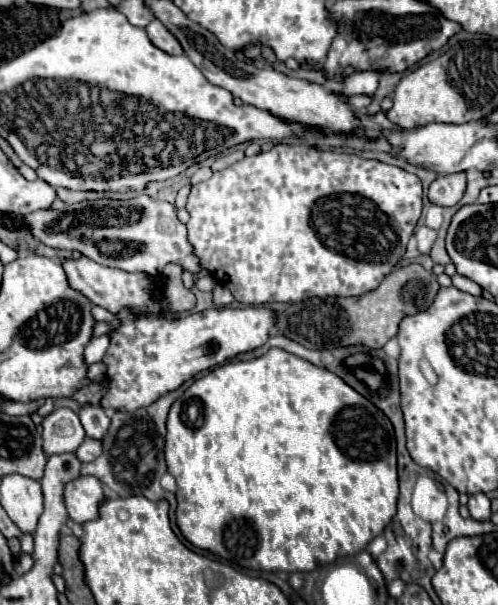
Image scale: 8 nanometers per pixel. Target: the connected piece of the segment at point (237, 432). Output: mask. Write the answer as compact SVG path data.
M263 345L251 352L242 353L238 356L230 359L221 367L215 367L213 371L209 371L205 377L197 379L191 383L191 387L187 387L187 391L171 405L171 411L169 411L169 417L167 417L167 437L165 437L165 459L167 459L167 469L169 473L175 477L177 481L177 511L175 511L175 523L177 527L181 529L183 537L199 547L199 549L205 549L205 551L211 551L223 559L227 559L229 563L237 565L237 567L243 567L243 569L257 569L257 571L285 571L285 573L293 573L293 571L313 571L325 563L333 563L335 559L341 559L341 557L351 557L351 555L357 555L359 551L363 551L367 547L367 543L377 537L379 533L383 533L385 525L395 517L395 511L397 511L397 497L399 497L399 481L397 481L397 461L395 461L395 435L393 435L393 425L391 421L383 415L381 409L377 409L369 399L365 399L363 395L359 395L355 389L351 389L341 377L337 377L335 373L323 369L323 367L317 367L313 363L309 363L306 359L297 357L289 351L283 351L283 349L267 349L263 351Z

